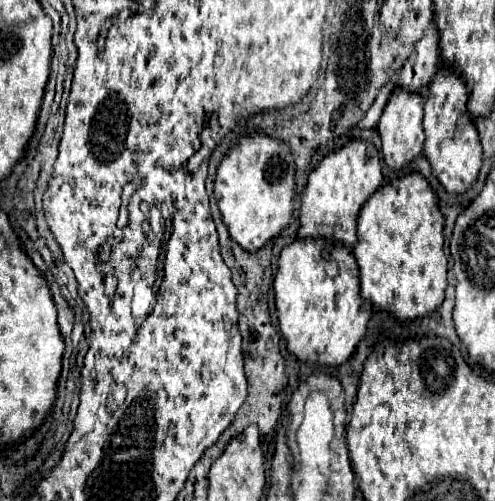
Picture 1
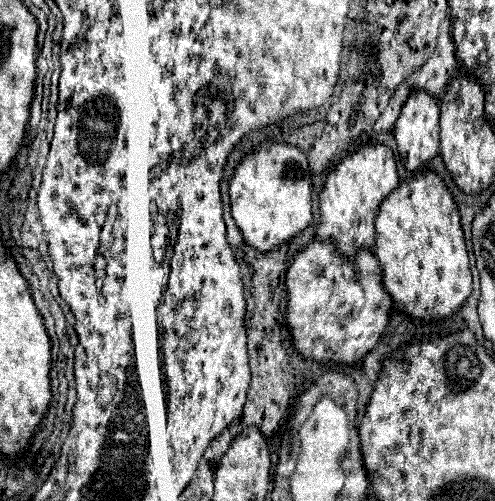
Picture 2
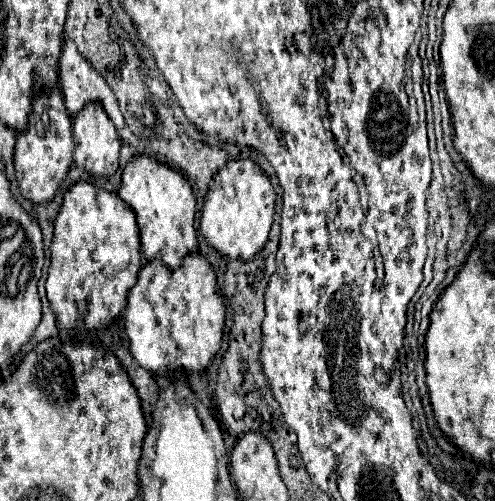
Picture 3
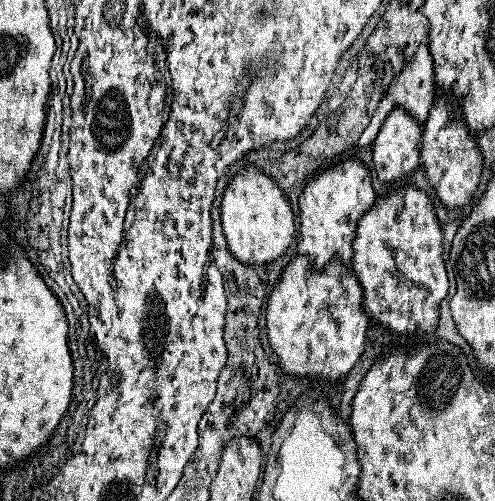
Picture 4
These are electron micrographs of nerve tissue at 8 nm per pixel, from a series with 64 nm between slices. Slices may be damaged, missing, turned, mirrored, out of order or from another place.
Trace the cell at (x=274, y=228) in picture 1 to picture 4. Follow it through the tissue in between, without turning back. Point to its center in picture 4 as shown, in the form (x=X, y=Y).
(x=258, y=220)

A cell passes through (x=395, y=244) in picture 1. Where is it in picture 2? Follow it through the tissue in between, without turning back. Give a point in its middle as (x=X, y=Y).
(x=420, y=237)

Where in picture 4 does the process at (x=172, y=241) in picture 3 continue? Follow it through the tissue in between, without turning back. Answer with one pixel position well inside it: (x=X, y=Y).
(x=330, y=208)

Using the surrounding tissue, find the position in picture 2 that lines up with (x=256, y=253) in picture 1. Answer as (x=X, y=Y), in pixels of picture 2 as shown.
(x=269, y=251)

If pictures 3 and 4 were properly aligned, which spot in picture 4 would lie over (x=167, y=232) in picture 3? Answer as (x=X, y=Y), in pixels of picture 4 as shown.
(x=327, y=232)

